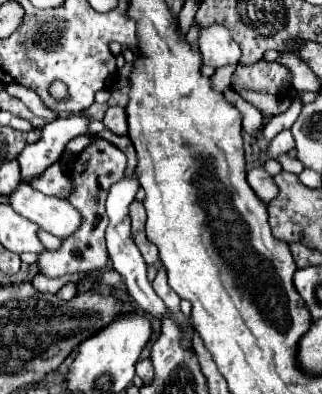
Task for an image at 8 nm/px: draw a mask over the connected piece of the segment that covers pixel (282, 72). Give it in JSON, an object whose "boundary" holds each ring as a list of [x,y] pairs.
{"boundary":[[[256,61],[252,65],[238,65],[232,75],[234,87],[246,87],[260,93],[282,93],[282,83],[290,83],[290,69],[280,63],[270,61]]]}

